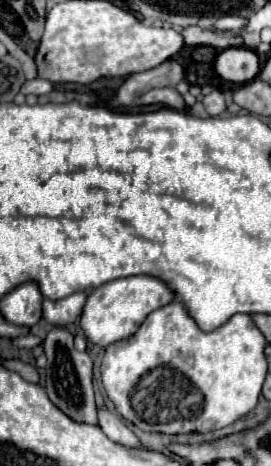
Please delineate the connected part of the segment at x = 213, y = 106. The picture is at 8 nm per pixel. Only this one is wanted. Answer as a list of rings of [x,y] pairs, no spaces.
[[[211,91],[209,95],[205,95],[203,105],[211,117],[217,117],[225,111],[225,97],[221,95],[221,91]]]

